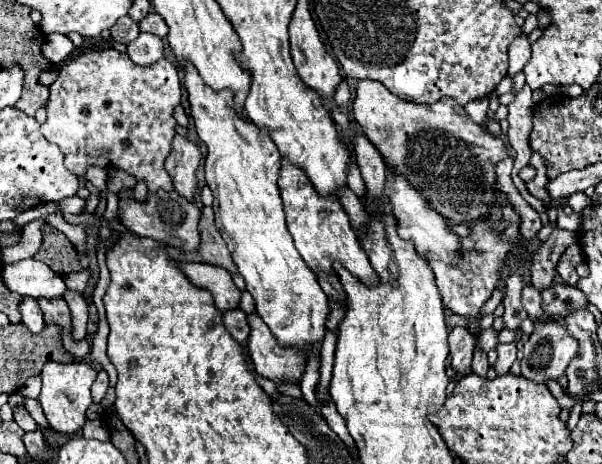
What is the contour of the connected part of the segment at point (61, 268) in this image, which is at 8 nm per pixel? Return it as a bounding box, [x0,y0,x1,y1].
[34,225,82,275]

